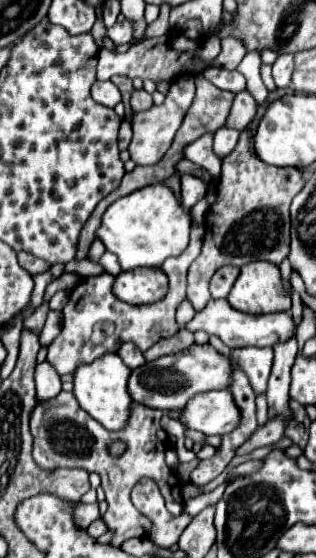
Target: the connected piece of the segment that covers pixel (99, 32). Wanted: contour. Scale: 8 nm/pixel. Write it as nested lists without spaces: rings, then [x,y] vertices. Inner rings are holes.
[[[97,18],[90,33],[99,46],[99,50],[103,48],[103,37],[106,35],[107,28],[102,18]]]

